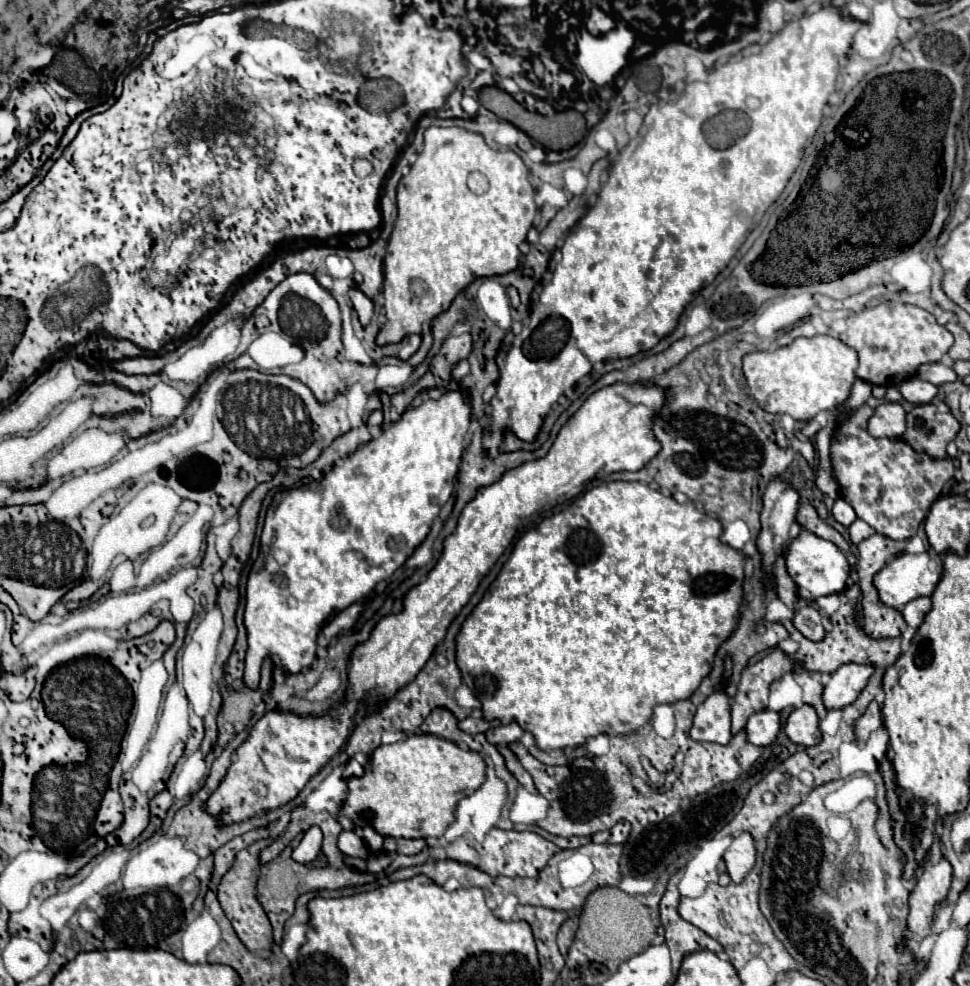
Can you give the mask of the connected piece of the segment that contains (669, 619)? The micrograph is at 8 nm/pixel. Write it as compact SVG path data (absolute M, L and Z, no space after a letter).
M609 482L591 488L567 510L543 518L535 528L527 530L515 542L513 552L503 564L499 576L457 634L457 666L461 670L463 684L467 684L475 698L483 704L483 718L499 720L501 724L517 722L525 732L535 736L535 744L541 750L549 752L555 748L581 746L585 738L597 734L617 736L639 730L649 722L657 704L673 704L689 698L709 674L717 648L733 632L743 598L745 558L719 540L721 530L721 522L699 512L693 502L679 504L673 496L665 496L643 482Z

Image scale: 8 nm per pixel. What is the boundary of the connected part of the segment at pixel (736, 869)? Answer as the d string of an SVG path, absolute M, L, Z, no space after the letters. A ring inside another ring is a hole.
M741 832L739 836L735 836L731 846L727 848L723 860L725 860L727 874L731 876L731 880L733 882L741 882L743 876L755 864L755 844L753 844L753 838L747 832Z

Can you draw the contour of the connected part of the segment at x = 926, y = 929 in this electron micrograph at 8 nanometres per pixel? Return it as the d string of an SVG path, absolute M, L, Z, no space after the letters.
M943 858L939 860L939 864L935 866L927 866L925 872L919 876L917 880L917 886L911 890L911 896L909 896L909 918L907 918L907 924L909 924L909 932L913 936L907 936L907 950L915 954L919 942L931 932L931 922L933 922L933 912L937 908L937 904L947 896L949 892L949 886L951 886L951 878L953 878L953 868L951 864Z

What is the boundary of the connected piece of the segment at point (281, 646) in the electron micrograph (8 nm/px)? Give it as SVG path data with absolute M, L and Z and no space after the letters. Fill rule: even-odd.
M449 390L437 400L429 398L423 400L421 406L407 408L397 422L383 430L381 438L373 438L349 454L343 464L335 466L323 480L311 480L309 484L282 489L275 494L261 534L265 566L257 574L251 574L247 582L245 626L249 648L243 680L249 688L257 688L261 662L267 656L279 658L283 668L291 674L311 666L317 650L317 632L323 622L389 578L427 538L457 482L469 424L471 406L463 390Z

